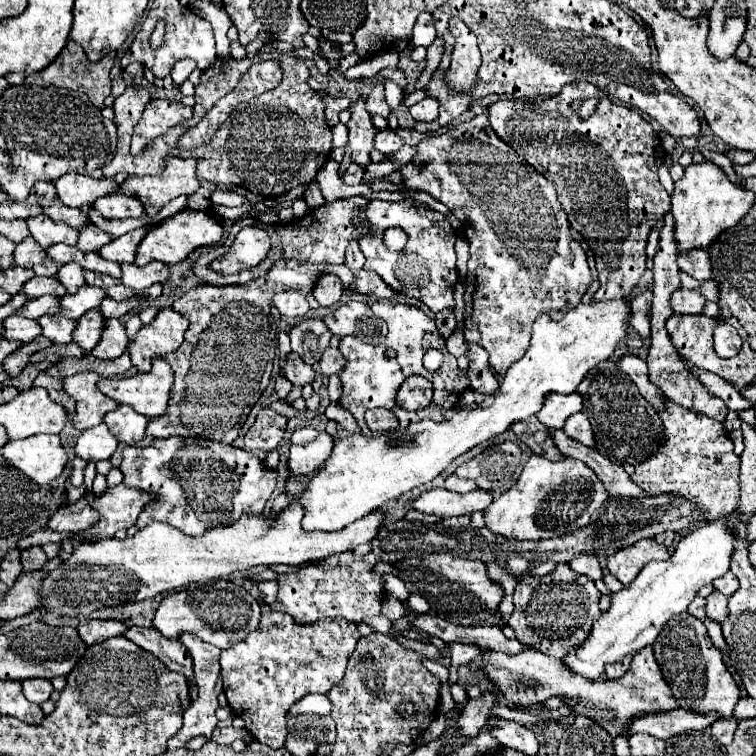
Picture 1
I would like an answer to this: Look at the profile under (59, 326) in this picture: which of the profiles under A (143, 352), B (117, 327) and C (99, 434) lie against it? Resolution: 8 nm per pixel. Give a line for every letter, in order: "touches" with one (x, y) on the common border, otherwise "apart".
A: apart
B: apart
C: apart

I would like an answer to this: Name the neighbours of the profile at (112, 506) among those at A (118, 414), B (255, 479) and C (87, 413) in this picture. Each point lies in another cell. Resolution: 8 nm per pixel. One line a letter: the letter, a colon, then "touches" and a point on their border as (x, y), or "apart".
A: apart
B: touches (144, 492)
C: apart

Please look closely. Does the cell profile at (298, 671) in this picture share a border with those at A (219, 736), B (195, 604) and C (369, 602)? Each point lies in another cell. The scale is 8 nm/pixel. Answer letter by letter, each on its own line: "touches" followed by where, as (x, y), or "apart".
A: touches (249, 732)
B: touches (246, 635)
C: touches (314, 621)

